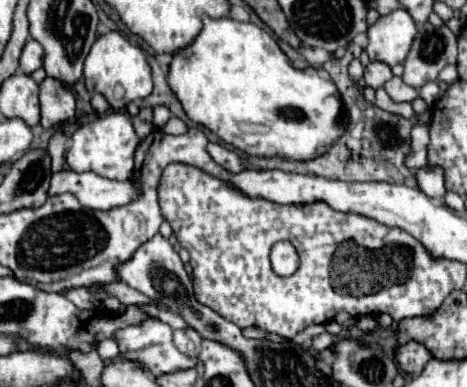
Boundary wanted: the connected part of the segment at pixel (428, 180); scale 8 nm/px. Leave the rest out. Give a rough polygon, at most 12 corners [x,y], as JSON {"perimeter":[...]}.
{"perimeter":[[441,166],[417,170],[419,188],[433,200],[443,200],[445,176]]}

